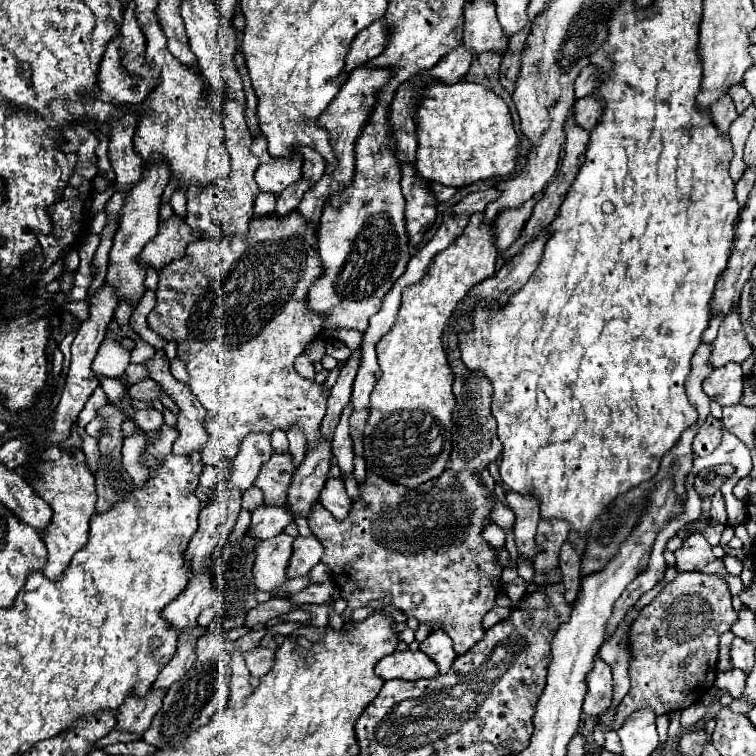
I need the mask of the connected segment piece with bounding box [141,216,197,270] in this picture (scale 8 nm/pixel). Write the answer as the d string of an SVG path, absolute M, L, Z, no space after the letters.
M173 216L171 220L159 226L159 234L143 248L141 262L145 266L161 270L171 260L181 258L191 240L197 240L197 236L189 230L189 226L181 218Z

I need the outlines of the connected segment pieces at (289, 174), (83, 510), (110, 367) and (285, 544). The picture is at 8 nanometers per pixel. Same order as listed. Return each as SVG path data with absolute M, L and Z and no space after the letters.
M255 138L251 152L259 158L259 168L255 172L255 182L259 184L261 192L271 192L279 196L287 186L295 184L301 178L301 154L291 158L271 158L267 152L265 138Z
M79 448L61 452L61 458L55 462L41 462L37 472L39 480L33 484L33 488L53 508L53 526L49 526L49 534L43 534L43 542L49 550L49 566L43 572L49 580L57 582L65 574L75 552L79 552L87 542L89 522L95 514L97 502L95 476L87 468L85 454Z
M113 318L107 326L105 340L93 360L93 372L105 378L119 378L131 364L131 352L121 344L121 326Z
M283 532L263 540L261 546L257 546L253 574L259 590L275 594L275 590L289 580L287 566L289 566L291 554L293 554L293 538Z

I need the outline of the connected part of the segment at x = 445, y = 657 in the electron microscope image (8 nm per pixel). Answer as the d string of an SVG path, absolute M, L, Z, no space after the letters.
M431 630L431 634L419 644L419 650L425 652L439 666L439 674L449 672L453 660L457 658L453 642L443 630Z

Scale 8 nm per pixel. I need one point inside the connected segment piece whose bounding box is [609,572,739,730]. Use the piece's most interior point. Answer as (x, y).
(683, 624)

